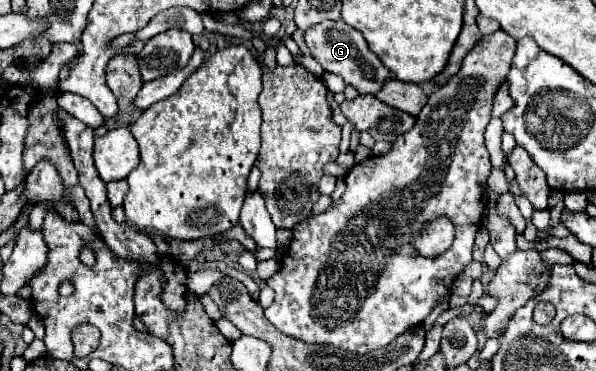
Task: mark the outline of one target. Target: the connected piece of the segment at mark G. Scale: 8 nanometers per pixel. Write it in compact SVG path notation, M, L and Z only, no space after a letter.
M343 19L339 21L323 21L305 33L305 43L311 55L323 65L327 73L335 73L343 77L343 81L359 91L359 95L375 95L385 81L393 79L395 75L379 61L379 57L369 49L367 41L359 31L349 27Z

